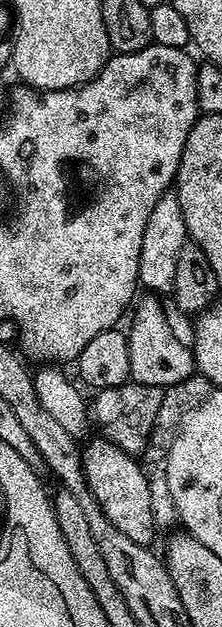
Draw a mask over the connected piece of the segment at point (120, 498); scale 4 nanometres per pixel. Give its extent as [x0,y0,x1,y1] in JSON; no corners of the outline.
[82,439,157,547]

